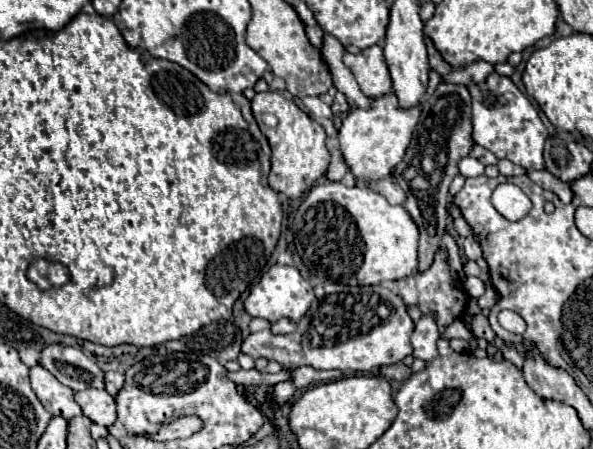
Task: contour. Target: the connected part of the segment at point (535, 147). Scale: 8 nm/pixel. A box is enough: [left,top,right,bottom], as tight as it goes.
[468,72,548,170]

